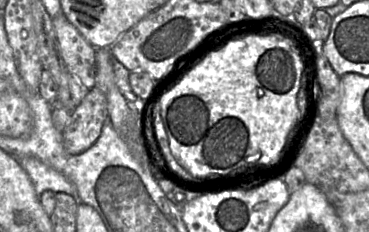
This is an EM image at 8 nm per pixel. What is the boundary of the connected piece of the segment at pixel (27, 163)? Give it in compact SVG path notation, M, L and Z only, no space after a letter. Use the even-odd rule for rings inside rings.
M24 156L18 158L18 161L31 179L38 197L44 191L49 190L54 193L69 194L77 201L78 205L81 203L76 186L60 172L35 157Z

